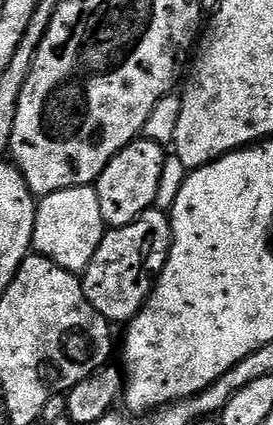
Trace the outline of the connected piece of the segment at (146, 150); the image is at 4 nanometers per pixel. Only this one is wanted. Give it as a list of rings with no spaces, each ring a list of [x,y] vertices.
[[[137,138],[110,160],[95,183],[106,227],[112,229],[131,225],[141,213],[154,205],[166,157],[162,145]]]

